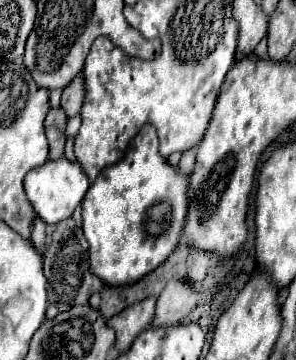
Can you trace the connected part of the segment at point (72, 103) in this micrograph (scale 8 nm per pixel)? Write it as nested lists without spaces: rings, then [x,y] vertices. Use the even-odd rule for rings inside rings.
[[[77,75],[77,77],[63,89],[61,107],[65,109],[65,113],[67,113],[69,117],[75,117],[75,115],[79,115],[83,101],[85,101],[85,79],[83,79],[83,75]]]

